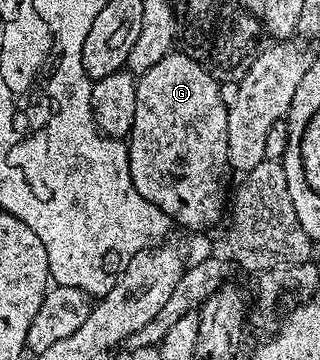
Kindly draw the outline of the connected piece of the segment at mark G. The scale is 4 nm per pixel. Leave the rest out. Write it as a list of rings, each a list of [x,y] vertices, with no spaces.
[[[171,53],[167,57],[163,57],[163,61],[159,61],[159,65],[151,65],[151,69],[147,69],[147,73],[143,73],[137,79],[137,96],[135,97],[135,121],[133,127],[129,130],[127,136],[127,146],[129,148],[129,168],[131,169],[131,181],[135,185],[135,189],[139,193],[139,197],[143,197],[147,201],[151,201],[151,205],[155,205],[159,209],[163,209],[163,213],[174,224],[177,223],[181,227],[186,227],[189,231],[205,231],[208,227],[213,227],[221,219],[221,214],[227,211],[227,191],[225,195],[225,174],[230,174],[231,168],[229,158],[227,157],[227,117],[229,116],[229,108],[227,99],[221,96],[222,88],[216,79],[207,73],[207,69],[203,69],[203,65],[199,65],[191,56],[184,53]]]

